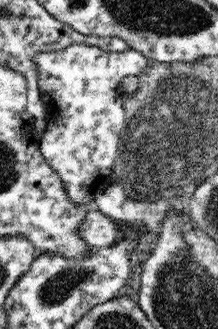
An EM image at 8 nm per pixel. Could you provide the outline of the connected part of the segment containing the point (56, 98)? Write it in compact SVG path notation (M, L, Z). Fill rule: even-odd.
M70 45L50 53L36 53L33 61L45 105L46 129L40 135L40 151L60 175L70 201L88 205L110 186L120 134L125 130L119 84L126 76L138 76L146 68L147 58L132 48L110 53L92 45Z

